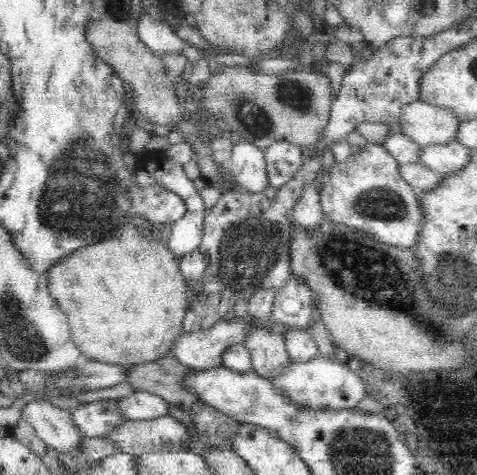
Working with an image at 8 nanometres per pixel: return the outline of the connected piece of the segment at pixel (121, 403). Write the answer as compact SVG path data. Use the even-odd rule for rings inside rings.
M134 391L124 398L116 399L118 409L122 411L124 420L152 420L168 415L169 404L157 394L146 391Z

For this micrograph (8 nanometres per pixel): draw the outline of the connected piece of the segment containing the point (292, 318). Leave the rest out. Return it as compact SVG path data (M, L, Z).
M293 276L282 288L276 290L273 308L268 318L288 328L304 328L316 316L315 296L306 285L305 278Z

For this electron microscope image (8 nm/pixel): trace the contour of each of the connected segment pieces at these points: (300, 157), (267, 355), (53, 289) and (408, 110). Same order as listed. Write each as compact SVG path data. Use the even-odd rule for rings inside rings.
M276 141L264 149L268 186L283 187L303 165L306 150L288 141Z
M256 328L242 344L250 352L253 370L269 381L283 374L293 362L285 348L285 336L279 331Z
M120 225L113 236L68 254L48 270L47 278L48 291L68 318L72 343L85 360L125 366L152 362L169 354L171 345L183 333L189 286L179 270L178 259L135 225Z
M420 100L406 104L398 122L402 133L422 147L452 141L461 123L454 111Z

